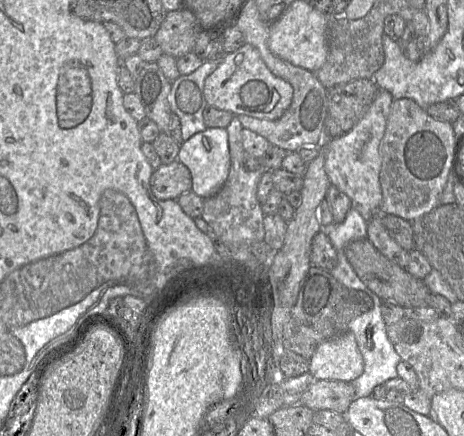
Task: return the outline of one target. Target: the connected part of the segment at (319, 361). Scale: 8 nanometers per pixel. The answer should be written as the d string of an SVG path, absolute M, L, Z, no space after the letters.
M350 331L321 343L309 360L309 372L317 380L352 382L364 370L362 355Z

